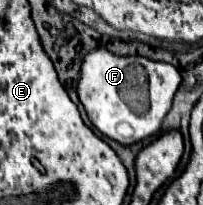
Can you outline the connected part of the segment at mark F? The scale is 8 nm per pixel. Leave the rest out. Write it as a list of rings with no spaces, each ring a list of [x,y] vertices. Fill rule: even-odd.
[[[99,46],[83,58],[77,94],[91,124],[101,134],[119,144],[135,144],[161,130],[161,122],[171,108],[179,84],[179,72],[167,62],[155,62],[143,56],[117,56]]]

